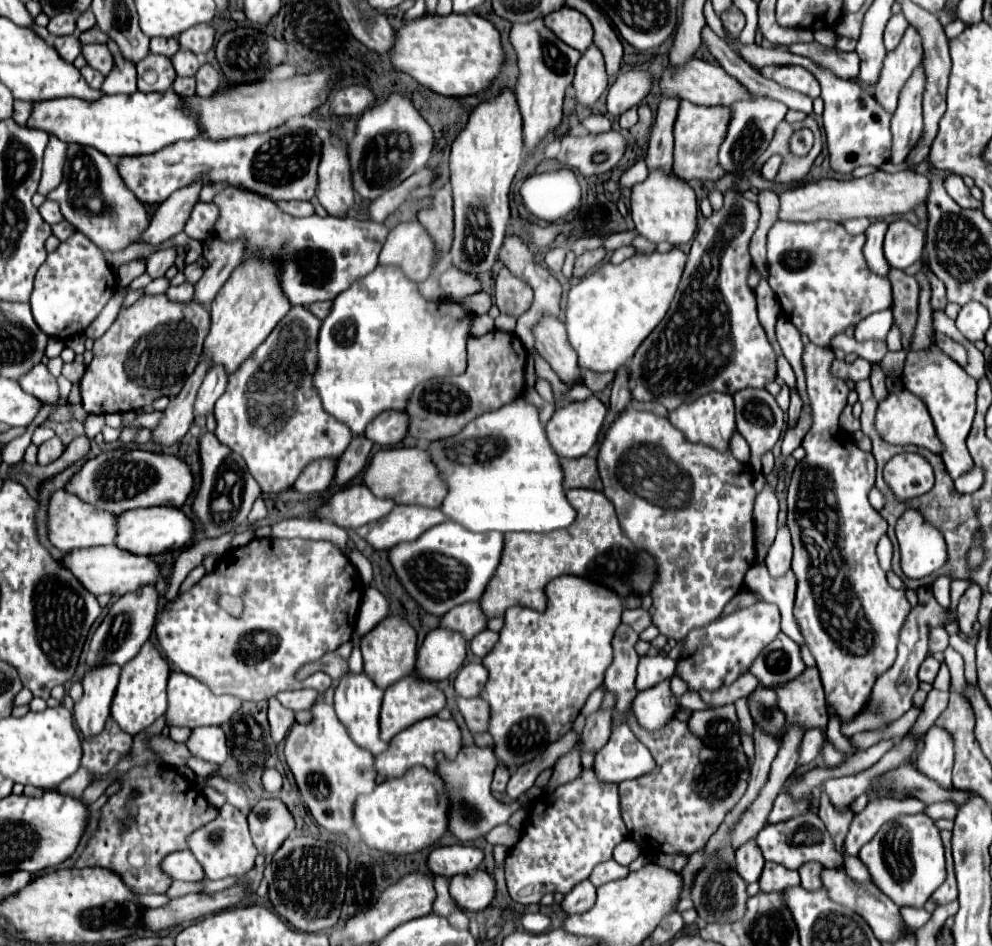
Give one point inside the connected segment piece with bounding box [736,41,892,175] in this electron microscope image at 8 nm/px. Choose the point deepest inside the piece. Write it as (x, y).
(857, 129)

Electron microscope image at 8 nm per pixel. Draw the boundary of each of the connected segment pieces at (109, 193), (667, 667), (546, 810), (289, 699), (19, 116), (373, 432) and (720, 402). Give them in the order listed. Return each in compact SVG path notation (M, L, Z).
M68 143L62 183L50 191L46 199L58 201L64 219L104 251L120 251L138 241L140 233L148 225L148 213L144 205L134 197L134 193L130 193L130 189L126 189L118 167L94 147Z
M666 655L640 657L638 675L636 675L636 689L644 691L644 689L650 689L650 687L658 685L660 681L670 679L676 673L674 663L676 661L670 659L670 657L666 657Z
M582 769L582 773L574 781L564 783L550 793L542 793L538 799L530 803L528 819L520 833L520 841L506 855L504 869L508 893L516 903L522 905L540 903L540 899L552 891L568 893L576 883L588 879L598 863L612 859L614 847L622 843L626 837L628 829L624 827L620 815L618 785L606 785L604 781L598 781L598 777L594 777L594 769Z
M300 689L300 691L284 691L284 693L278 693L276 699L292 709L292 711L300 711L300 709L310 709L316 701L318 693L314 689Z
M14 101L14 115L12 119L20 125L26 125L26 121L32 115L32 103L22 103L22 101Z
M384 411L366 427L366 437L382 447L394 447L406 437L408 417L404 411Z
M718 391L706 393L698 399L694 399L692 403L684 403L684 405L676 407L674 411L668 411L668 421L674 427L678 427L686 435L686 439L692 443L712 445L714 449L728 449L728 441L730 441L732 433L736 431L732 395L718 393Z

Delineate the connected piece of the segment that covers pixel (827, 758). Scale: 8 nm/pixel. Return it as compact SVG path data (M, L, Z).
M824 741L824 743L820 745L820 755L822 755L822 761L824 761L824 765L826 765L828 769L838 769L838 767L842 767L842 763L844 763L842 751L840 751L832 741Z

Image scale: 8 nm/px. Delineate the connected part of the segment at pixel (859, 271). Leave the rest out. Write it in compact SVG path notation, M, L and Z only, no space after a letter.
M776 221L768 231L768 265L770 265L770 287L778 297L784 315L796 325L796 329L814 345L830 345L832 337L844 333L848 327L858 325L864 317L888 309L892 305L890 281L876 277L866 269L862 255L864 237L852 237L840 223L814 221L814 223L788 223Z

